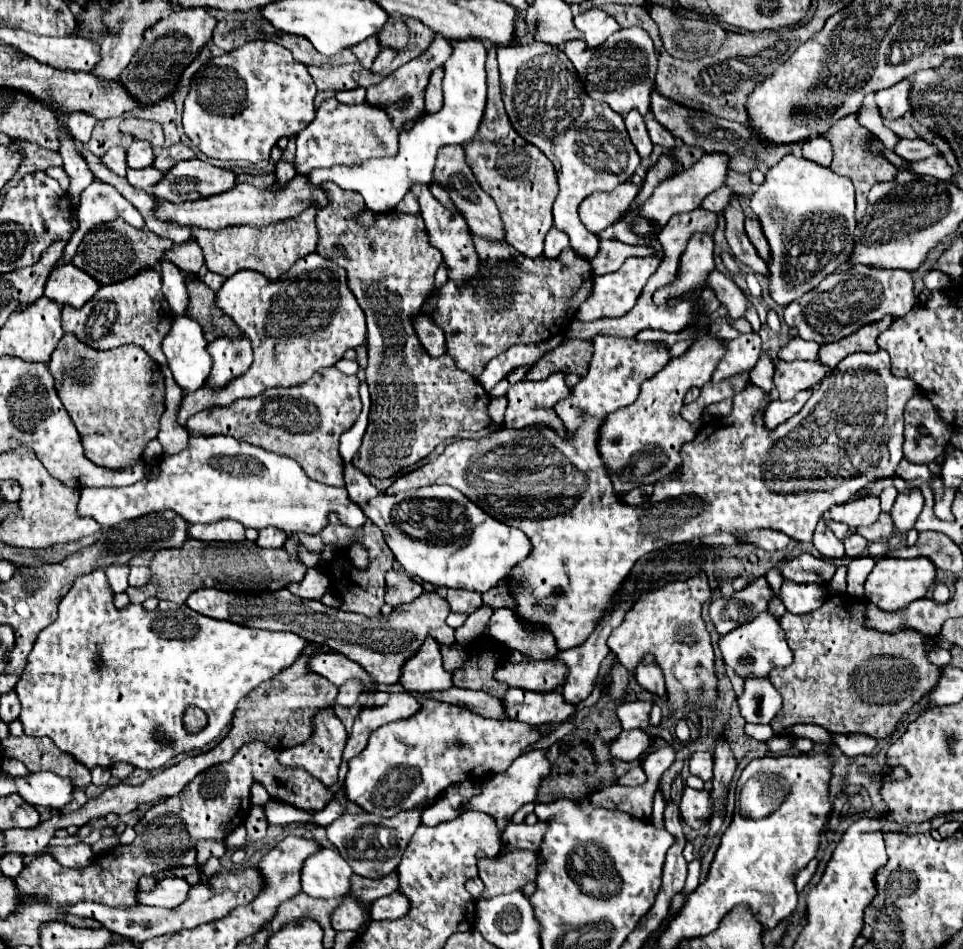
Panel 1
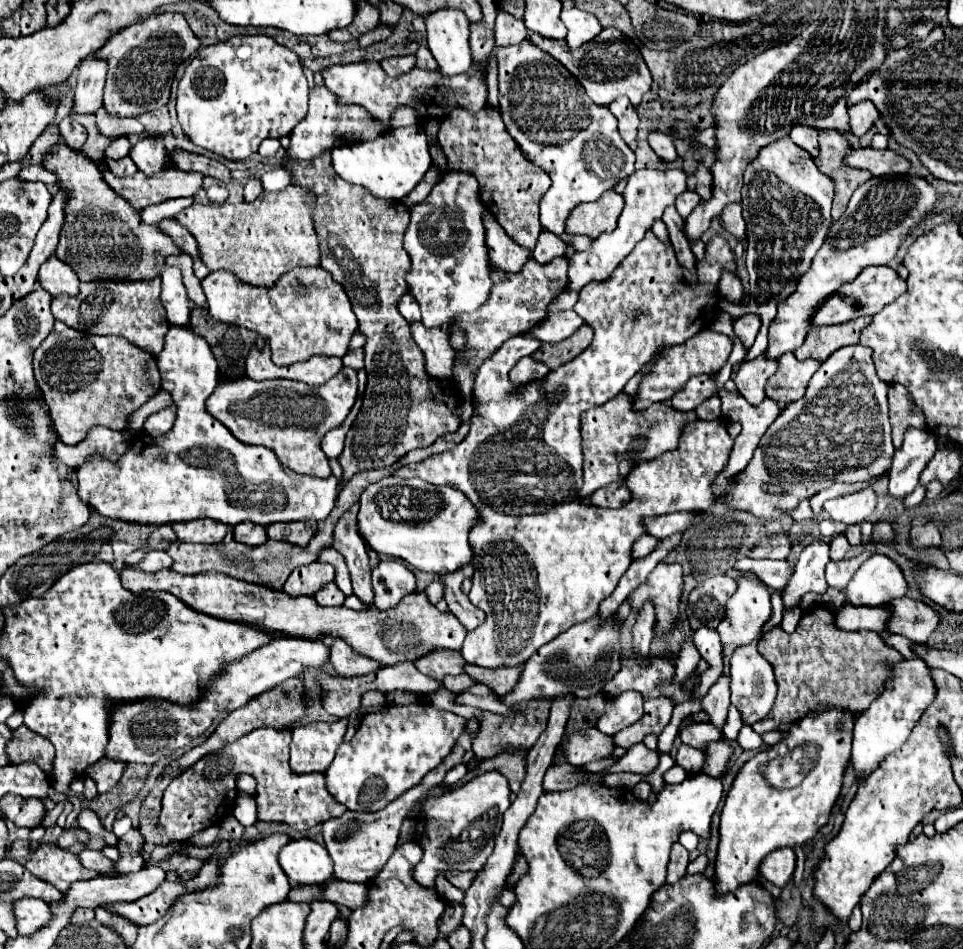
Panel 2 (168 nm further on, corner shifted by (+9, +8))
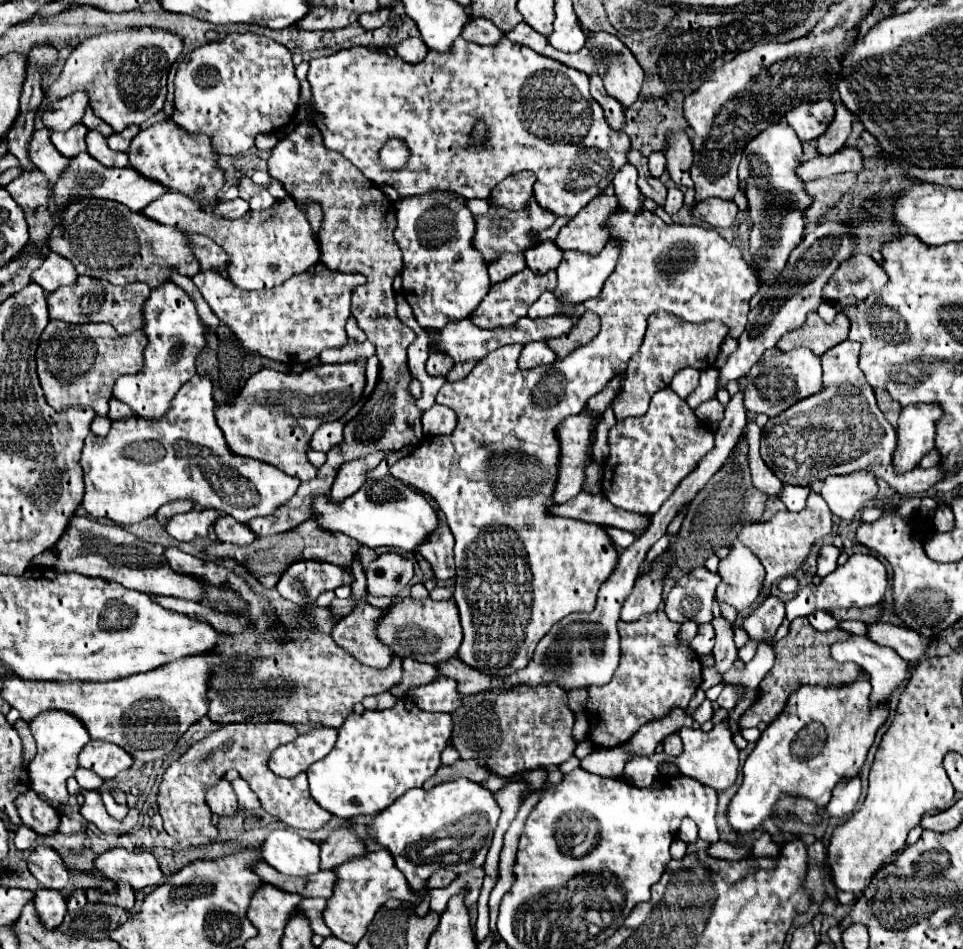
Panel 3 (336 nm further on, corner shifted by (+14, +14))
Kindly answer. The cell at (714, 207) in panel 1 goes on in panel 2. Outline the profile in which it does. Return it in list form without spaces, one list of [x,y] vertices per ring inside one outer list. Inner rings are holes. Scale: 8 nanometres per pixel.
[[[685,190],[681,196],[677,196],[675,206],[677,206],[679,214],[681,214],[683,218],[687,218],[687,216],[691,214],[691,210],[693,210],[699,202],[701,202],[701,196],[699,196],[695,190]]]

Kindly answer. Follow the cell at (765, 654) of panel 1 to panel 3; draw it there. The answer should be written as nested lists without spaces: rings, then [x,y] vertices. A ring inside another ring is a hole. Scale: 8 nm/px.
[[[734,538],[728,556],[720,560],[718,574],[722,582],[716,590],[716,598],[732,604],[738,614],[746,614],[758,600],[764,582],[764,566],[760,566],[754,554]]]

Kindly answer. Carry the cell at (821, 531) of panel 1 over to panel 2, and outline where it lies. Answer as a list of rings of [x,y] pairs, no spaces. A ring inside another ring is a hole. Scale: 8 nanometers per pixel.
[[[813,540],[809,546],[803,548],[797,564],[795,574],[789,586],[783,590],[783,606],[799,604],[801,596],[807,592],[825,594],[829,584],[825,580],[825,564],[829,562],[829,544],[821,540]]]

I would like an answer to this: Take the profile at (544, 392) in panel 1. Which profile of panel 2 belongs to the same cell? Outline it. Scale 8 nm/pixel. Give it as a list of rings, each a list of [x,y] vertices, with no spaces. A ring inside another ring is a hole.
[[[521,358],[509,372],[513,384],[527,384],[533,380],[543,380],[547,376],[547,366],[535,362],[533,358]]]

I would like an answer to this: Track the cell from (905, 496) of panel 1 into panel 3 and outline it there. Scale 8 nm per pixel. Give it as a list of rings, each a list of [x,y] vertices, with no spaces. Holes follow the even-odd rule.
[[[920,404],[906,406],[898,418],[898,448],[894,454],[896,472],[908,472],[918,466],[922,456],[934,448],[936,422],[940,420],[940,406]]]

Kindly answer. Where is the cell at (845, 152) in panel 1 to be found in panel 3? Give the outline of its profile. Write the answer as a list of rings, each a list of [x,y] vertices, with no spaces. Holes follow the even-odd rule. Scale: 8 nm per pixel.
[[[852,172],[808,182],[806,190],[808,190],[808,194],[812,194],[812,206],[808,206],[804,211],[806,221],[818,222],[830,206],[840,202],[840,198],[848,192],[848,188],[854,182],[856,182],[856,174],[852,174]]]

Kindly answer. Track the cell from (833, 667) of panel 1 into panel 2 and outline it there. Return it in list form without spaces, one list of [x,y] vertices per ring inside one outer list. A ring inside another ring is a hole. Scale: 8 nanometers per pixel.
[[[821,606],[805,612],[791,634],[787,634],[781,626],[765,632],[759,640],[759,652],[773,666],[779,686],[777,700],[767,716],[773,720],[773,726],[767,718],[757,722],[753,730],[759,734],[775,730],[777,722],[799,720],[821,706],[863,712],[885,690],[889,668],[893,668],[897,660],[903,660],[903,656],[887,646],[877,632],[845,632],[837,628],[835,612]]]

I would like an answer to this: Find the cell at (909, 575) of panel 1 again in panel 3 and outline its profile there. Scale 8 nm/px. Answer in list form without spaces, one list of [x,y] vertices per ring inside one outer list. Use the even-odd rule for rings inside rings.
[[[852,554],[846,564],[838,566],[832,574],[822,578],[818,588],[814,584],[806,584],[796,592],[796,596],[786,602],[786,620],[794,620],[798,616],[808,616],[816,610],[830,610],[830,608],[868,608],[876,606],[888,588],[888,572],[886,566],[872,554]]]

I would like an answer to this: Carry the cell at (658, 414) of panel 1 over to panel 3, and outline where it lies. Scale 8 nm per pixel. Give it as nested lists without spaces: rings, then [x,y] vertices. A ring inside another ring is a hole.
[[[588,412],[568,416],[560,424],[560,430],[556,430],[560,442],[560,474],[552,494],[554,504],[562,504],[582,490],[592,426],[592,418],[588,416],[590,416]]]

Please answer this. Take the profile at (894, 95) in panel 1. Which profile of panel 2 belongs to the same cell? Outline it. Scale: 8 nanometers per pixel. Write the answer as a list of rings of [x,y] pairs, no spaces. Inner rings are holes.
[[[861,100],[859,104],[849,108],[849,116],[851,116],[851,128],[857,136],[863,136],[875,120],[881,118],[881,112],[875,108],[875,104],[871,100]]]

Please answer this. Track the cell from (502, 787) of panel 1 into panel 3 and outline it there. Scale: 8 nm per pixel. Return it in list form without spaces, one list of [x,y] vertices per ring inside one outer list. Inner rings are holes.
[[[458,778],[430,790],[408,790],[408,794],[396,798],[388,810],[382,810],[368,824],[368,836],[394,856],[394,864],[406,876],[408,884],[426,890],[426,880],[440,868],[464,874],[482,866],[498,818],[500,808],[494,794],[476,782]]]

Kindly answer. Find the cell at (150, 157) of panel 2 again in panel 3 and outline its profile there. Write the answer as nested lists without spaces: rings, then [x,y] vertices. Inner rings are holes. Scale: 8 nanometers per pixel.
[[[162,120],[146,130],[140,130],[128,148],[128,160],[140,176],[156,180],[168,190],[176,190],[196,200],[196,204],[204,210],[216,202],[218,192],[226,182],[224,170],[218,164],[218,154],[212,150],[208,138],[204,138],[204,134],[188,134],[174,122]]]

